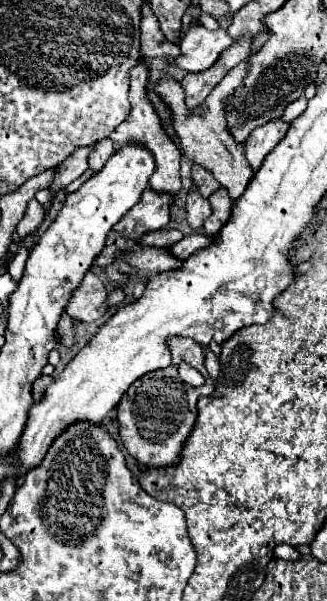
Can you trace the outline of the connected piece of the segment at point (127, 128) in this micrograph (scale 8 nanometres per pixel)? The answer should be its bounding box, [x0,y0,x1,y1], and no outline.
[109,59,181,195]

